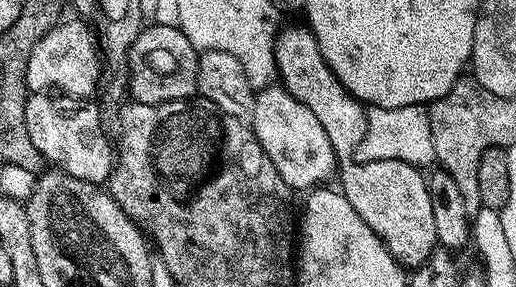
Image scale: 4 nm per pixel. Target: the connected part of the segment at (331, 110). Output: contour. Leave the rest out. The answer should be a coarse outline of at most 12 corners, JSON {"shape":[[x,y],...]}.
{"shape":[[305,26],[274,45],[280,81],[352,168],[366,109],[335,78]]}

